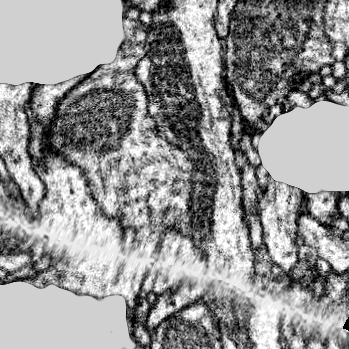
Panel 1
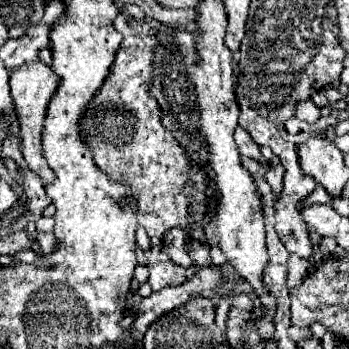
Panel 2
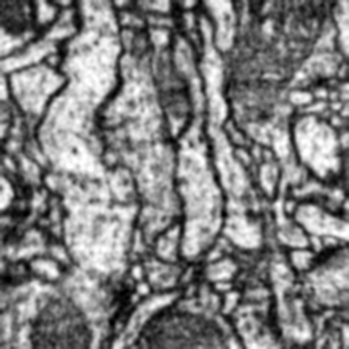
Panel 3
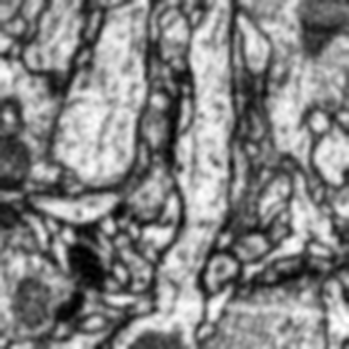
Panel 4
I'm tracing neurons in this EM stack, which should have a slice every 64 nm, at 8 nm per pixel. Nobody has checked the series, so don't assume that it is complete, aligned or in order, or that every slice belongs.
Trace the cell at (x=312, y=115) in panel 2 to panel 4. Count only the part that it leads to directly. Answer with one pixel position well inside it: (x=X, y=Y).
(x=320, y=120)

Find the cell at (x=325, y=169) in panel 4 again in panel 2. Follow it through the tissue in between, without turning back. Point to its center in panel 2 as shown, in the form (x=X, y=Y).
(x=320, y=157)

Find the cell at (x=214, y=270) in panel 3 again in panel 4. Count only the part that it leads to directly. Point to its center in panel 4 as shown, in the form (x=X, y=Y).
(x=221, y=268)

